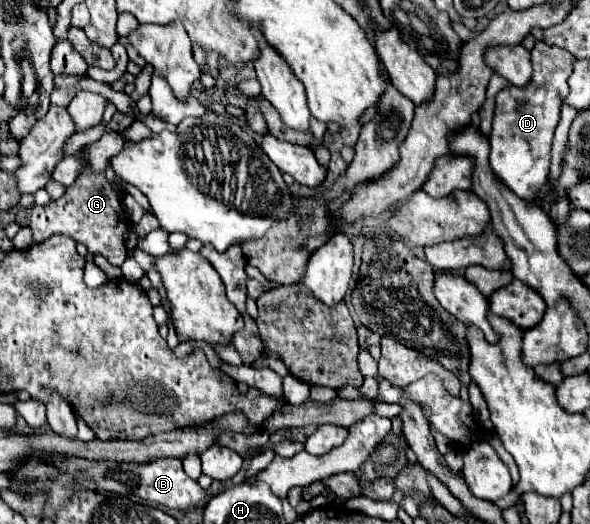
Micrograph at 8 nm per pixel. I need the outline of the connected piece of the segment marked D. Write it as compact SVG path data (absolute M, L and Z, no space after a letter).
M543 40L535 42L531 50L533 60L533 82L525 88L509 86L497 94L493 130L489 136L491 156L489 164L493 174L519 198L533 200L547 184L549 160L551 160L551 140L555 126L559 122L559 110L563 96L569 94L567 78L573 72L571 54L557 46L549 46Z

